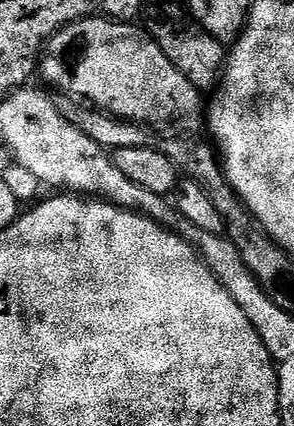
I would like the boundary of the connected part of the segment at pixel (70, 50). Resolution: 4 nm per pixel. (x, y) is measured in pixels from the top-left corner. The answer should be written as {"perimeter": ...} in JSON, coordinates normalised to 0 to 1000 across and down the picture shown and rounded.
{"perimeter":[[[299,40],[265,45],[214,63],[170,92],[139,122],[139,176],[163,195],[163,207],[190,204],[201,214],[231,214],[259,223],[259,235],[293,237],[306,249],[361,261],[398,279],[435,279],[442,289],[483,289],[531,303],[568,303],[578,289],[636,289],[694,268],[697,232],[687,232],[680,207],[663,204],[575,143],[575,134],[534,106],[534,96],[514,89],[497,70],[486,73],[473,59],[449,59],[432,49],[367,45],[361,40]]]}

